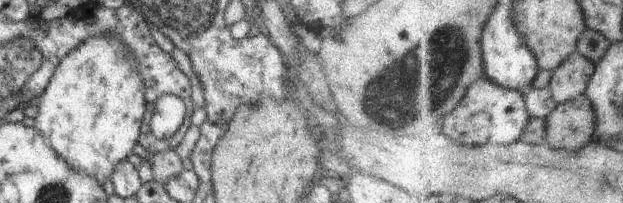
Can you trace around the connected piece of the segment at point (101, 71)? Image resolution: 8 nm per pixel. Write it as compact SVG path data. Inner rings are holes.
M98 34L91 38L85 39L64 56L55 72L49 79L49 84L46 86L44 93L36 100L40 110L36 119L36 126L33 128L37 129L43 135L43 138L49 143L49 146L56 152L62 159L67 161L67 164L77 172L84 172L102 186L106 179L111 179L113 167L120 163L122 160L126 160L127 157L132 153L132 148L136 145L138 136L140 135L142 120L145 112L145 89L143 88L143 79L141 78L140 72L137 70L137 63L133 58L132 54L129 54L125 43L120 38L113 38L108 34Z

